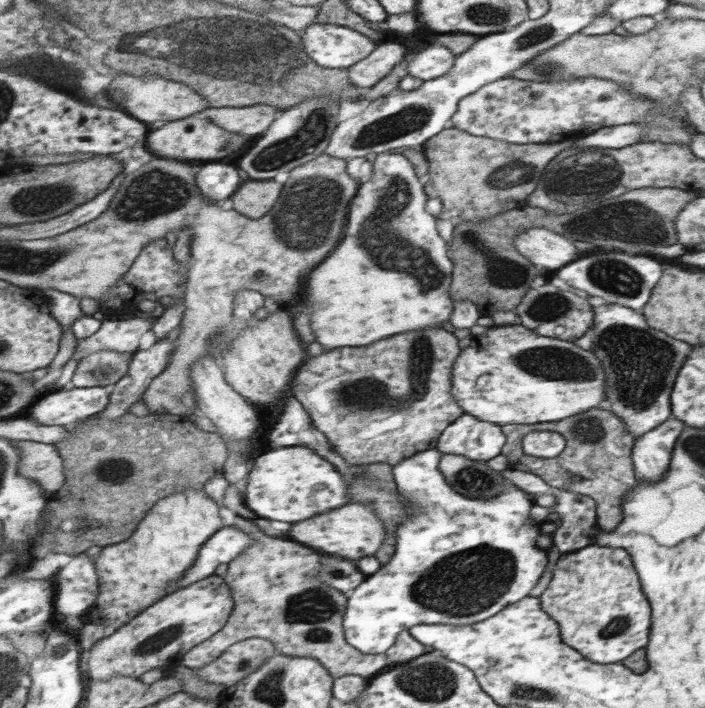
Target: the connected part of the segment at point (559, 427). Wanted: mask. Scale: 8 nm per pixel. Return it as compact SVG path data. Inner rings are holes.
M597 408L555 422L503 425L501 431L505 435L505 444L500 454L507 459L509 468L535 474L554 489L570 487L581 496L591 498L596 504L599 530L605 533L616 530L624 518L624 497L637 484L635 466L632 464L632 447L635 446L636 438L625 429L625 423L620 417L609 410ZM533 430L559 433L565 438L565 448L555 458L526 455L521 446L521 438ZM571 476L579 476L581 481L571 481Z

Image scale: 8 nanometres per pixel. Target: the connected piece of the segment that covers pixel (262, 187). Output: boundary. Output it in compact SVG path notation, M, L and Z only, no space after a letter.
M247 180L231 196L233 208L249 218L263 216L277 200L281 190L279 182L273 180Z

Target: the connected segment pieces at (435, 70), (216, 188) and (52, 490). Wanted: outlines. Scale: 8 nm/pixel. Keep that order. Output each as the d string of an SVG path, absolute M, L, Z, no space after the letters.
M429 46L421 48L421 52L408 51L405 60L407 63L407 75L417 77L428 82L441 76L453 66L454 55L443 46Z
M207 162L197 170L197 188L201 188L203 200L211 204L231 196L237 186L239 186L237 170L229 164Z
M15 441L21 451L20 472L37 479L45 491L46 498L52 498L67 482L67 465L59 449L52 444L35 441Z

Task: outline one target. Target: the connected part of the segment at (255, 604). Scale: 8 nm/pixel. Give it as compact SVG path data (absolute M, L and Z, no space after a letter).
M239 516L234 518L230 528L255 536L255 542L251 542L227 564L224 580L235 601L232 614L221 631L204 643L190 648L179 658L178 663L198 670L217 659L233 644L260 637L271 641L279 654L315 658L334 679L351 675L368 680L382 672L388 664L388 657L384 653L365 654L346 642L342 627L348 598L317 580L319 552L292 540L269 538L259 532L253 522Z

